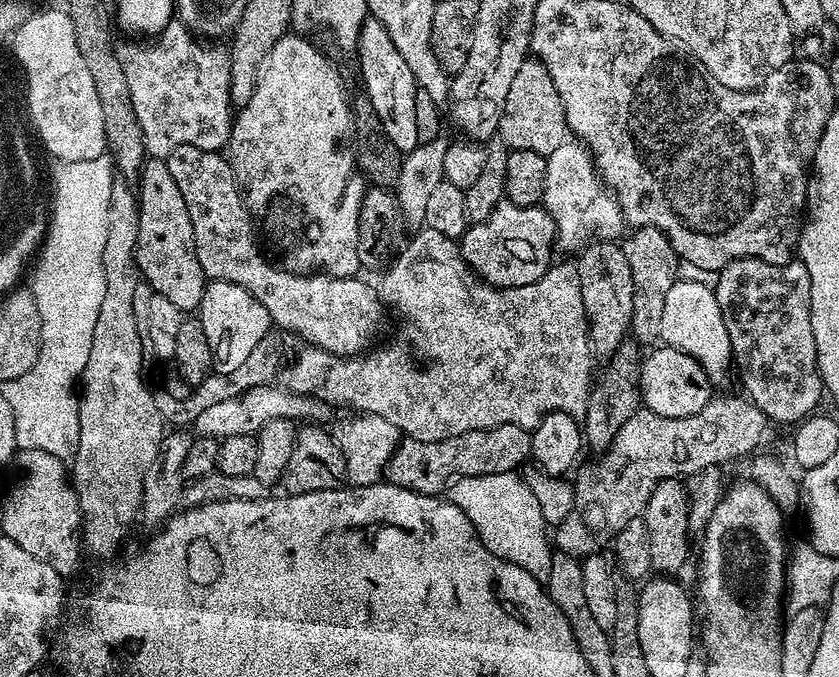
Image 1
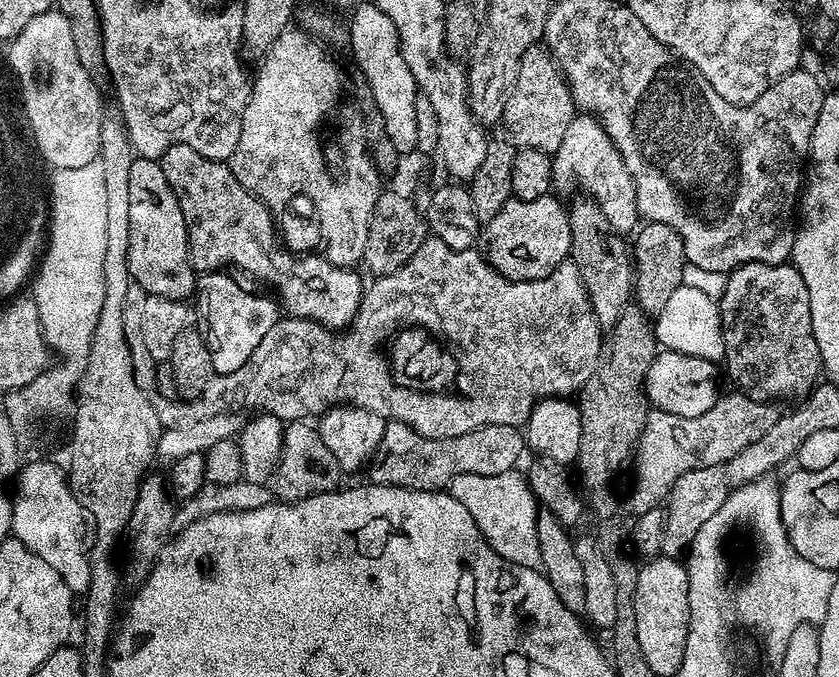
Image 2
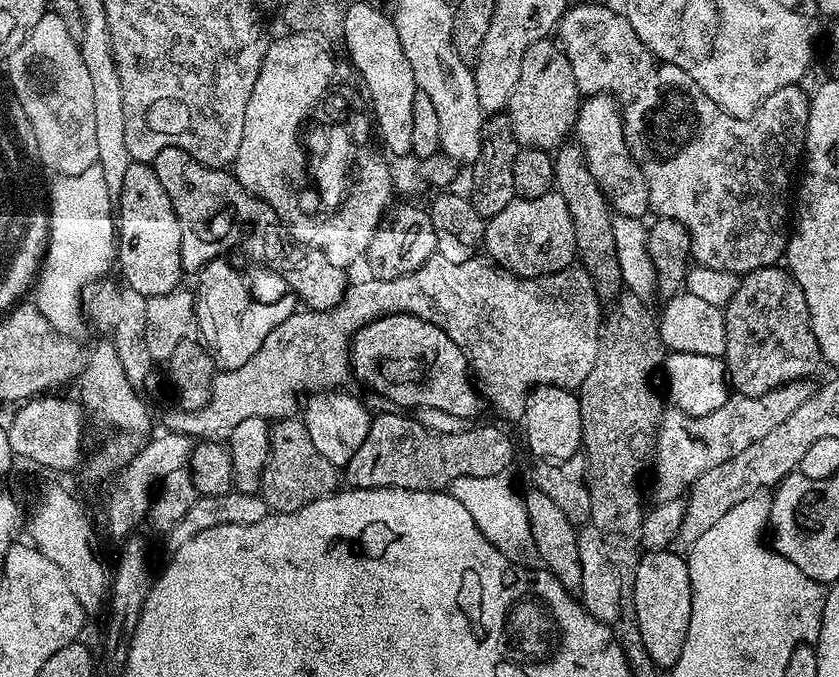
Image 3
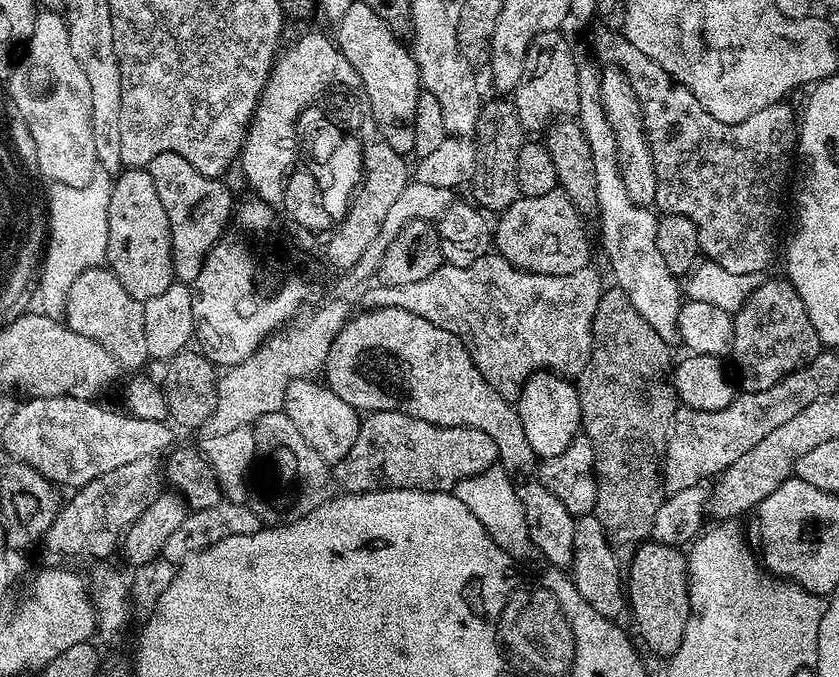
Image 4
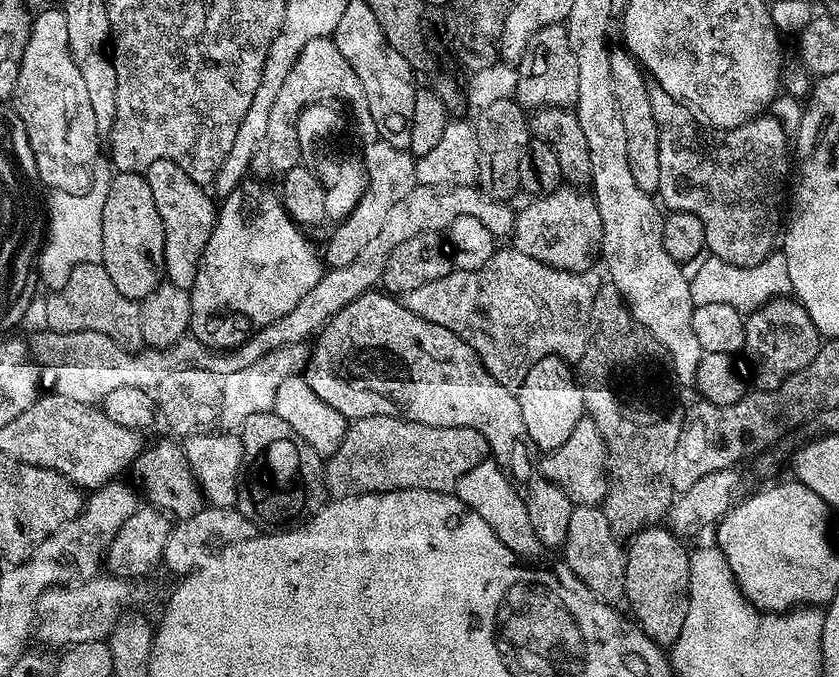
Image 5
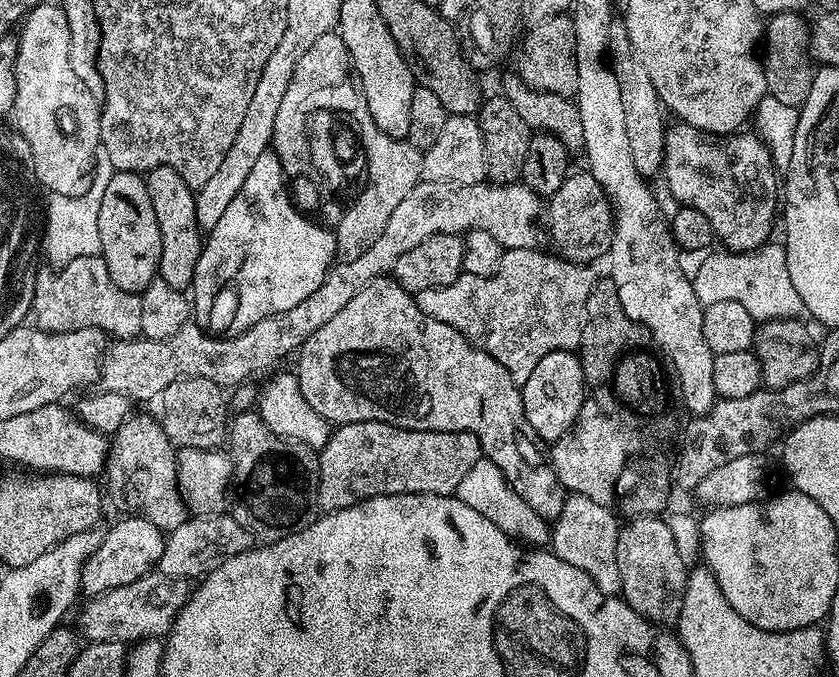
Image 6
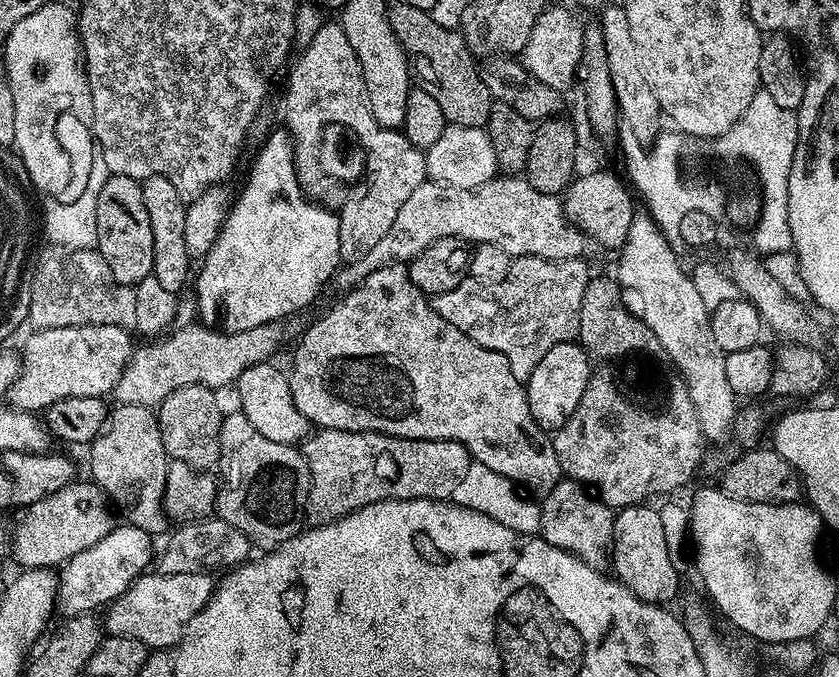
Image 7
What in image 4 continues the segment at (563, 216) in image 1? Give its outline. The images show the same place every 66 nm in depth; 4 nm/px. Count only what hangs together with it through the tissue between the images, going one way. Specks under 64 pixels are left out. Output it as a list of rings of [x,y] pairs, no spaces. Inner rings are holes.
[[[608,66],[600,72],[600,101],[612,123],[620,151],[620,173],[633,204],[655,205],[658,178],[654,174],[652,146],[644,132],[644,113],[636,100],[628,75],[622,69]]]

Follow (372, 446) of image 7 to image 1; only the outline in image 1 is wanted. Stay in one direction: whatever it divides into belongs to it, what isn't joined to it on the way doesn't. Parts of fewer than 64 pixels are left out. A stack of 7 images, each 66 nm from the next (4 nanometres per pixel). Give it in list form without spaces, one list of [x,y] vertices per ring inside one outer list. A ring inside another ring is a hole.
[[[509,424],[486,430],[470,430],[466,434],[458,434],[458,438],[442,438],[442,442],[418,442],[404,438],[390,458],[386,480],[399,488],[434,496],[443,493],[459,476],[516,472],[531,454],[531,431]]]

